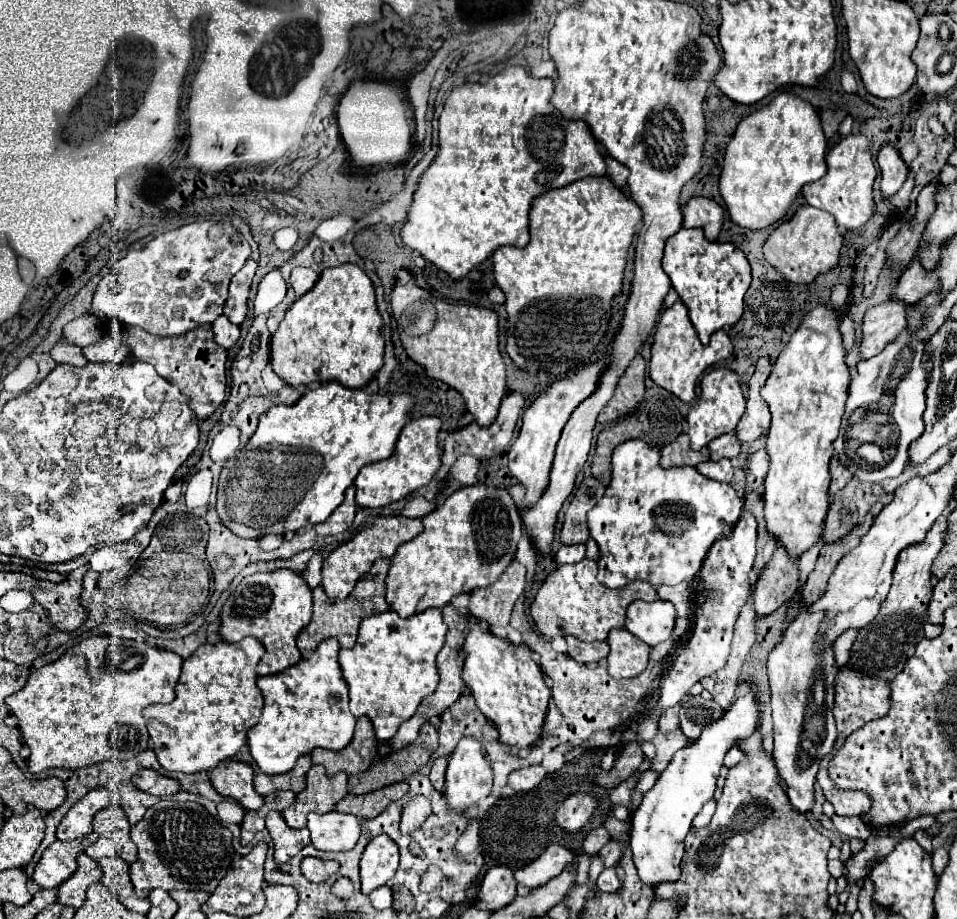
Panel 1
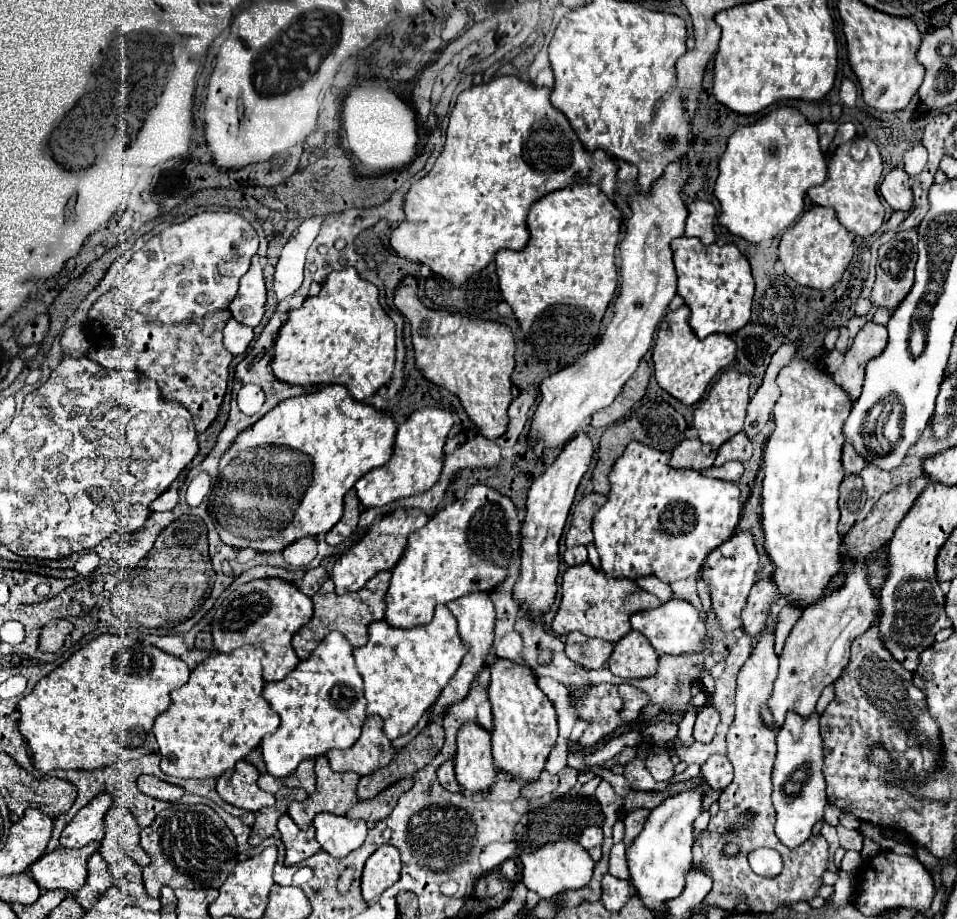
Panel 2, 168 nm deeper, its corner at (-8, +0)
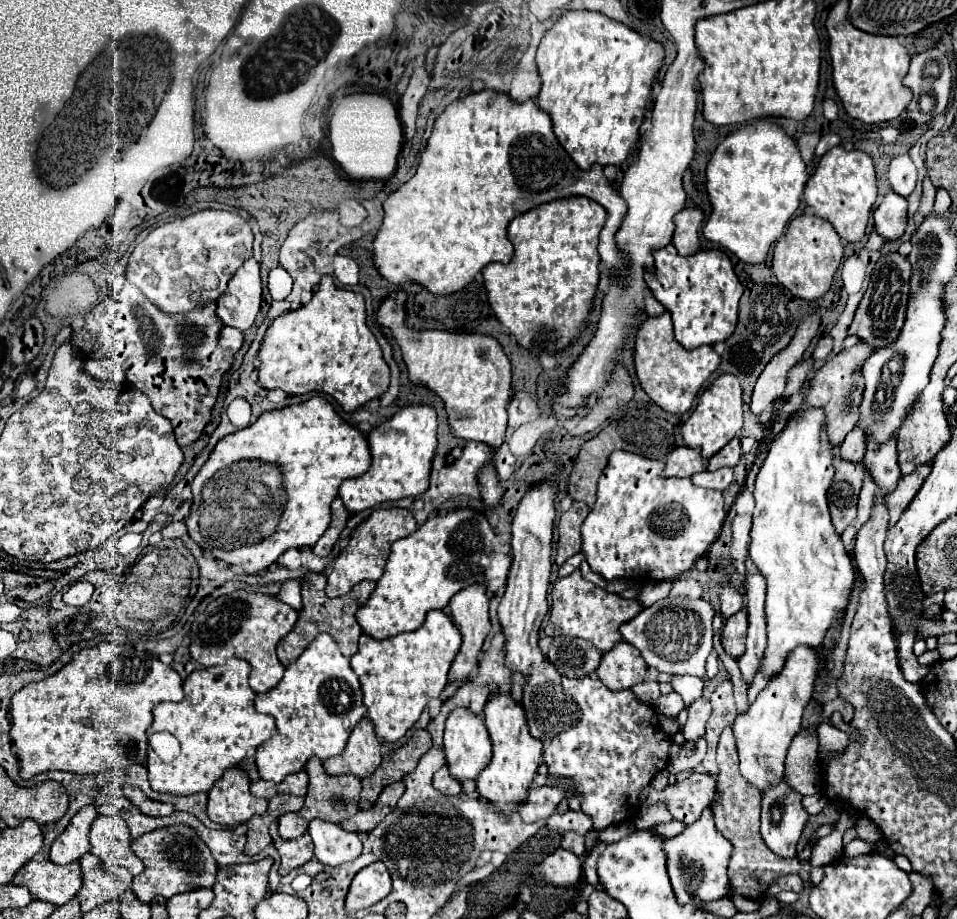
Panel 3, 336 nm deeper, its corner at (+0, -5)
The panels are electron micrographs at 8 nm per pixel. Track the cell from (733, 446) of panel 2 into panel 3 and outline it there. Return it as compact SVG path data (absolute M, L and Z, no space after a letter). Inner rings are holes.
M733 437L719 453L715 453L715 457L709 459L709 471L721 469L721 467L735 467L739 463L741 457L741 441L739 437Z

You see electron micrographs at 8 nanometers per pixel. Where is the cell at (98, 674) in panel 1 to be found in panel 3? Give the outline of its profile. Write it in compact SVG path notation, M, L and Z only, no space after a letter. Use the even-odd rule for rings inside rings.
M99 643L91 649L83 649L55 675L29 683L19 689L11 699L11 739L17 747L21 763L21 779L31 779L45 771L69 771L77 775L101 773L115 767L129 767L133 763L145 763L147 759L147 729L153 723L151 709L163 701L181 701L181 677L171 665L161 663L147 651L137 651L129 645Z

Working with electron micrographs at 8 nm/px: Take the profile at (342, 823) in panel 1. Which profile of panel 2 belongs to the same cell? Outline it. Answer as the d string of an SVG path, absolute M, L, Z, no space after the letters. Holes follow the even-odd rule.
M323 812L315 816L313 826L317 830L317 842L321 848L335 858L343 858L357 850L367 838L365 820L349 820L347 816Z

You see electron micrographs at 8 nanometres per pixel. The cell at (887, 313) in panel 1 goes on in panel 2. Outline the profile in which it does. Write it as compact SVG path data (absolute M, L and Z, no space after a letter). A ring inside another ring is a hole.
M867 322L855 336L851 348L845 352L845 360L833 374L833 380L851 396L853 402L861 394L867 360L879 356L885 346L887 346L887 328Z

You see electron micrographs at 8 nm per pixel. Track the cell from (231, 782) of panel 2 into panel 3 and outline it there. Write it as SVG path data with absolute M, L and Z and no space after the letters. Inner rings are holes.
M231 767L209 791L207 815L221 825L239 825L253 815L267 813L267 801L251 795L249 777L239 767Z

